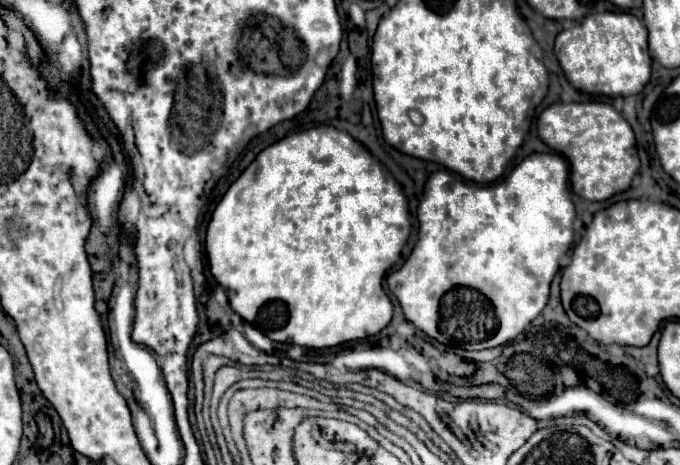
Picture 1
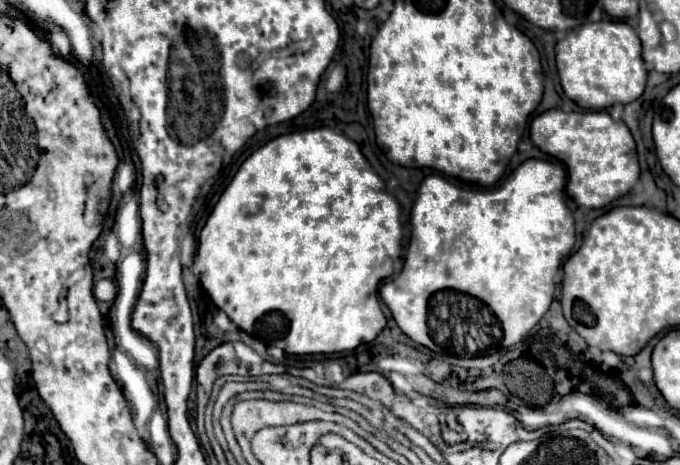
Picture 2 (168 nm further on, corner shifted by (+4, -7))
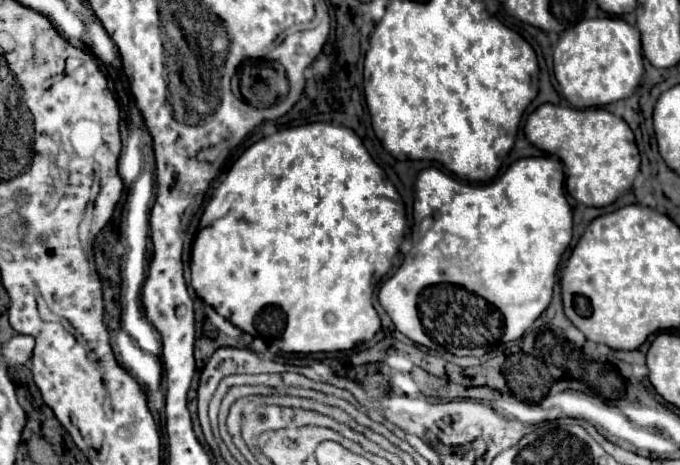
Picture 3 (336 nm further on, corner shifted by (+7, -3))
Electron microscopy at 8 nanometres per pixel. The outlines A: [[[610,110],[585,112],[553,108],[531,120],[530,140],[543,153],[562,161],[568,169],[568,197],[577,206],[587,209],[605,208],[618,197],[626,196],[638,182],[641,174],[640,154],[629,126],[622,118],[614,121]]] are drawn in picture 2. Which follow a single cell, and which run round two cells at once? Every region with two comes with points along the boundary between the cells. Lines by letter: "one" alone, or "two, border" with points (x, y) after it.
A: one

